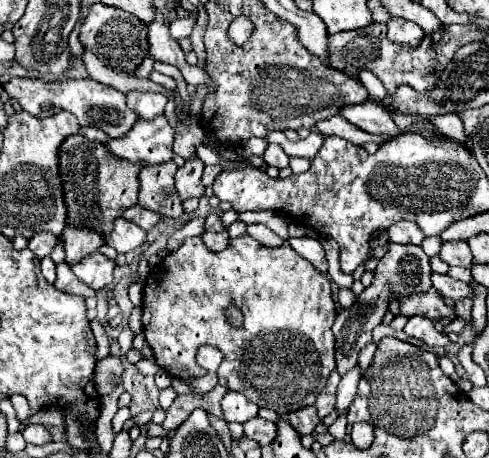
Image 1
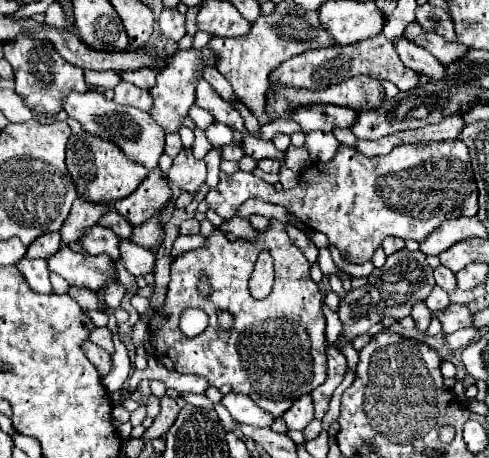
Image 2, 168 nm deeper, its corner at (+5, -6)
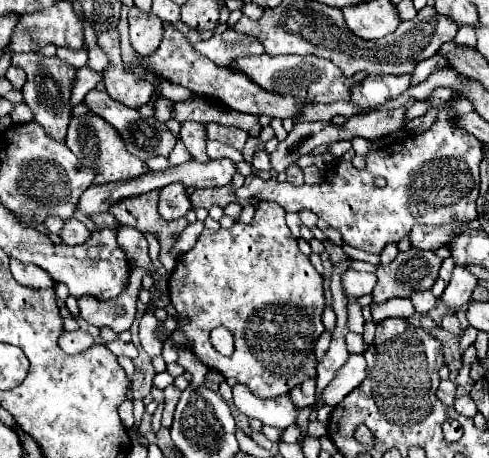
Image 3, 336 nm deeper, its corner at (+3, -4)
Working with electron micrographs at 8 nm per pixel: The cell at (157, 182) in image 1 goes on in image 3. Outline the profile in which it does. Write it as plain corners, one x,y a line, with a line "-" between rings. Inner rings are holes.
159,191
129,197
125,201
119,201
117,205
113,205
113,209
109,209
109,213
113,213
113,217
117,219
119,225
129,225
141,233
155,235
161,243
161,257
159,259
165,265
165,269
173,271
175,259
169,255
169,251
175,245
177,235
189,223
183,217
175,219
175,221
165,221
157,211
157,197
159,197

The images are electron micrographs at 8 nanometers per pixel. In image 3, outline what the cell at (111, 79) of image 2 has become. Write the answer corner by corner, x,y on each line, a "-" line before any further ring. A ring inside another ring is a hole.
57,49
57,57
65,61
67,65
71,63
75,69
87,65
87,51
71,51
71,49

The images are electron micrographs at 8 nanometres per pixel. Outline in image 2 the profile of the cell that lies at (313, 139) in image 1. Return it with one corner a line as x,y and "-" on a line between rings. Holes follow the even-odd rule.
217,121
205,129
205,135
207,135
207,139
211,141
213,147
221,147
221,145
239,145
239,147
243,147
243,143
235,141
231,129
223,123
217,123

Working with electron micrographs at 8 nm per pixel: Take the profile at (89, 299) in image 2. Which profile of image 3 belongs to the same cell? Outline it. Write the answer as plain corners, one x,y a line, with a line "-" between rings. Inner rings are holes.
133,267
131,269
131,285
117,297
109,301
97,301
93,297
81,297
79,309
81,317
95,327
109,327
115,333
129,331
135,319
135,305
141,291
141,279
147,275
147,269

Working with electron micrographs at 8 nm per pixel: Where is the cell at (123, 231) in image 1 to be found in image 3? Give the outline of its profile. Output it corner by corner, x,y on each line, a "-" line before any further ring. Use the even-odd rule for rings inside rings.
69,217
69,221
63,223
63,229
61,229
59,237
61,237
61,241
65,245
81,245
81,243
85,243
91,237
91,233
81,221

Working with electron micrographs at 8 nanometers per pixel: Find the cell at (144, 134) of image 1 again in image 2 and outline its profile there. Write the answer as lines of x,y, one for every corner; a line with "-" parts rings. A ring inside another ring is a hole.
205,47
203,51
195,51
195,49
177,51
173,55
171,63
165,69
161,69
161,73
157,75
157,85
151,89
151,95
153,95
153,101
155,101
151,113
153,113
155,123
159,123
159,127
163,127
165,135
175,133
183,127
183,119
187,117
191,105
195,103
195,85
201,79
205,63
215,65
215,57
209,51
209,47

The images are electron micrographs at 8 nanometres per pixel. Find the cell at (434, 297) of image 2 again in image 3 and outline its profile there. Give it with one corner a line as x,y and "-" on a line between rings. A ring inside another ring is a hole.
445,315
443,321
441,321
441,327
443,327
445,331
451,331
453,335
461,335
461,333
463,333
461,323
459,323
459,319
457,319
455,315

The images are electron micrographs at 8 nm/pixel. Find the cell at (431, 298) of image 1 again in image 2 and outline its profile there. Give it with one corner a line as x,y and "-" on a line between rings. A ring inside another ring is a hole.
449,305
445,311
433,311
431,315
443,323
443,333
455,333
471,325
471,313
467,305

